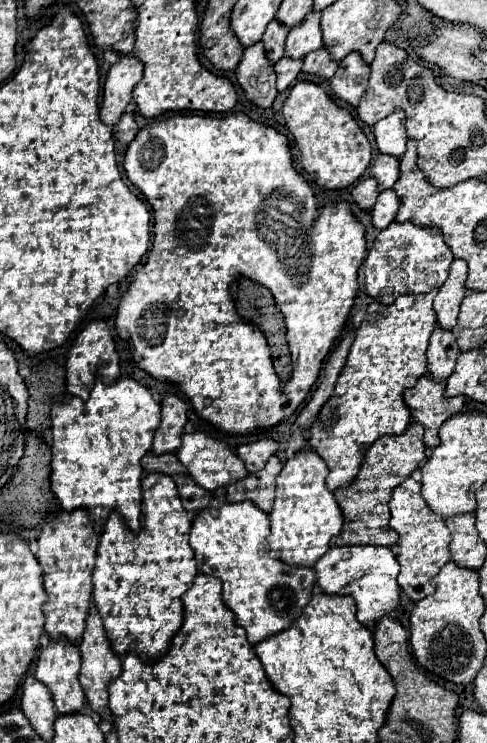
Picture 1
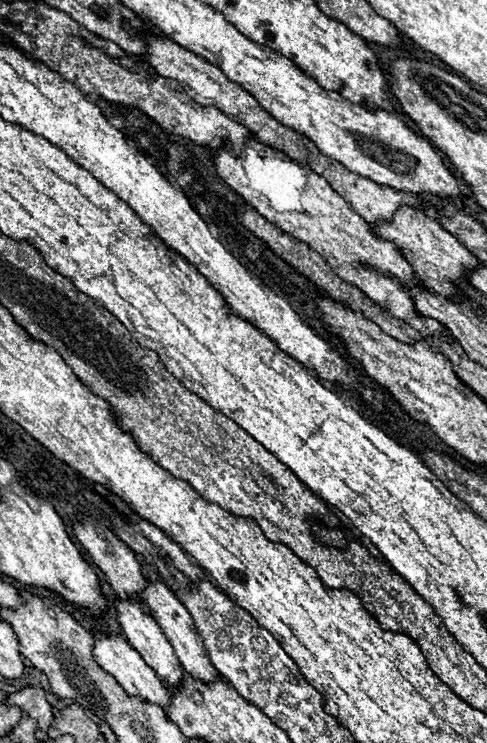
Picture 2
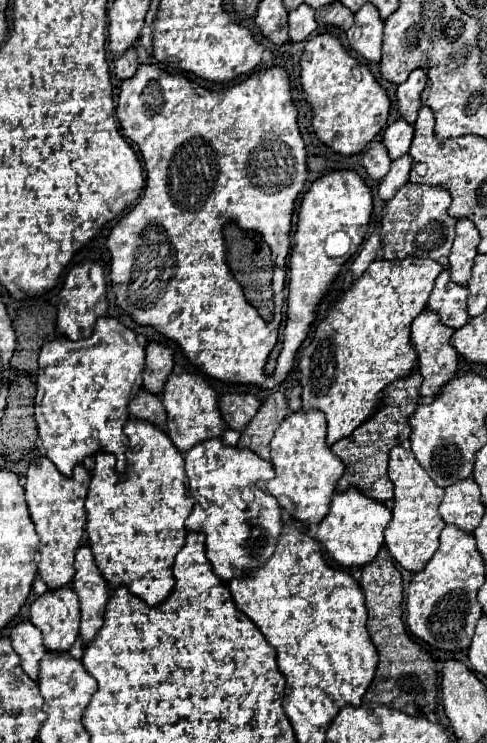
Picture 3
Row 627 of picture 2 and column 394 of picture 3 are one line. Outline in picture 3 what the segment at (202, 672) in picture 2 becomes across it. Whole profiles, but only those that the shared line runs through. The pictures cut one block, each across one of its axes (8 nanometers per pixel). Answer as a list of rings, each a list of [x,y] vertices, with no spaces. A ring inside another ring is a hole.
[[[404,154],[404,156],[392,160],[390,172],[380,180],[380,188],[378,188],[380,198],[390,200],[408,182],[410,170],[412,170],[412,156],[410,154]]]

